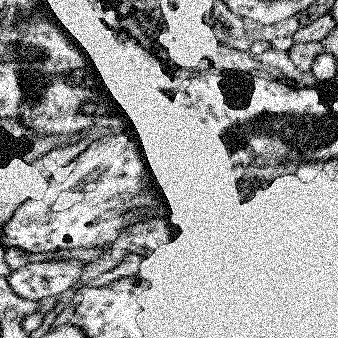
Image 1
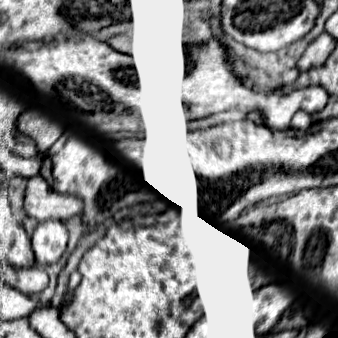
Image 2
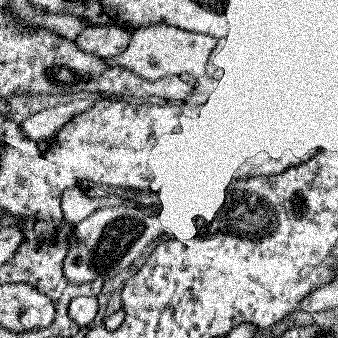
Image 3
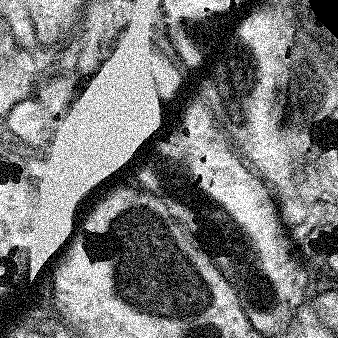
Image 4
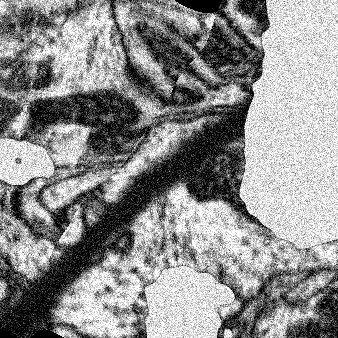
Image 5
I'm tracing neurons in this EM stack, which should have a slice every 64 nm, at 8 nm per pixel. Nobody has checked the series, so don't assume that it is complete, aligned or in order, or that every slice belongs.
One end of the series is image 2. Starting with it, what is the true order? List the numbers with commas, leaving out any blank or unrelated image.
2, 4, 1, 5, 3

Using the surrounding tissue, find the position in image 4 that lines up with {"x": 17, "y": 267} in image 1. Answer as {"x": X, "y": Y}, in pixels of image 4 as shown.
{"x": 53, "y": 103}

